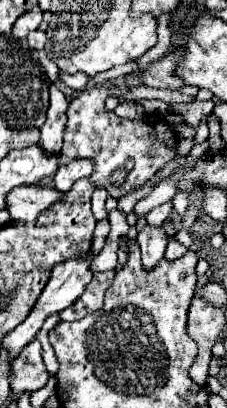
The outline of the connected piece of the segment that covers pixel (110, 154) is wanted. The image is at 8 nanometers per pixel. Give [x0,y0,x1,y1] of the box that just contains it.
[60,86,186,200]

